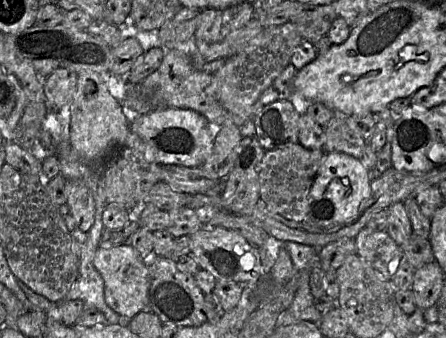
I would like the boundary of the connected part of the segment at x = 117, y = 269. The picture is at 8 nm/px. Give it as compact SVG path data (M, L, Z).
M123 243L110 248L99 247L93 265L104 281L104 299L106 304L119 315L134 317L141 311L149 310L149 288L151 270L137 250L129 243Z

